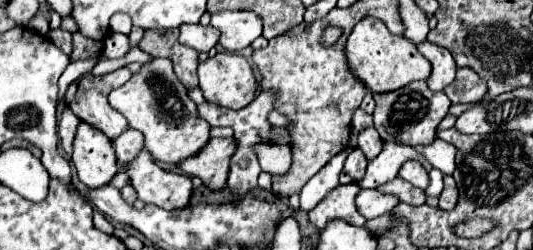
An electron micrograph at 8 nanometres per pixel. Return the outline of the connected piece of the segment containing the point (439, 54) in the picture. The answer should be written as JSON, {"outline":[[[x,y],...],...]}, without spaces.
{"outline":[[[429,40],[425,42],[419,42],[417,44],[417,50],[431,62],[433,70],[431,70],[431,76],[427,78],[427,86],[433,90],[433,92],[439,92],[443,90],[445,86],[449,86],[453,80],[455,80],[455,70],[457,70],[457,64],[451,56],[451,52],[447,48],[441,48],[441,46],[435,46],[431,44]]]}

